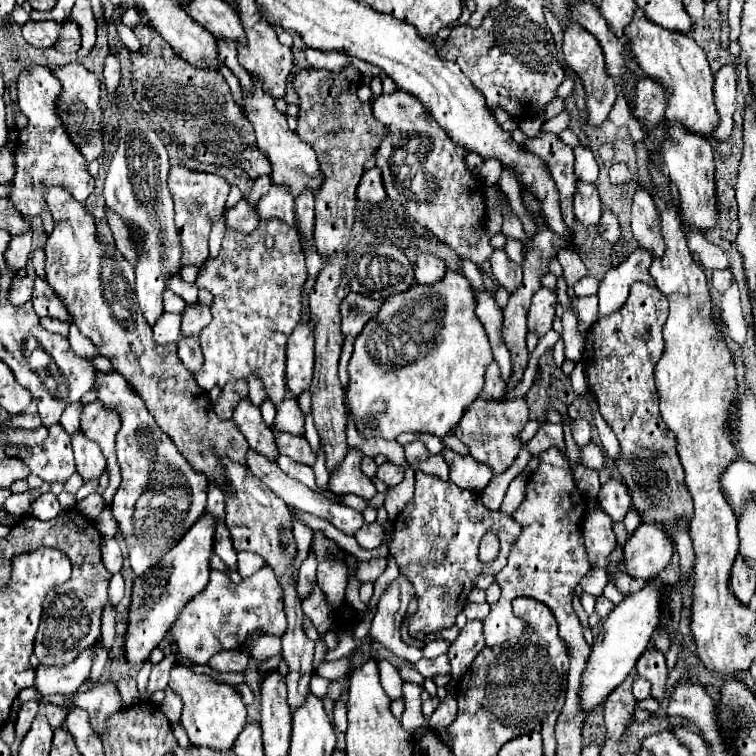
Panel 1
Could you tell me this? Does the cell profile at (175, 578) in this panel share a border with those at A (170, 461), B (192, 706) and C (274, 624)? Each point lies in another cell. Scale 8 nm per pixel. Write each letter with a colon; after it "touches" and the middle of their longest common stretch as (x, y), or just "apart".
A: touches (173, 546)
B: apart
C: touches (190, 601)

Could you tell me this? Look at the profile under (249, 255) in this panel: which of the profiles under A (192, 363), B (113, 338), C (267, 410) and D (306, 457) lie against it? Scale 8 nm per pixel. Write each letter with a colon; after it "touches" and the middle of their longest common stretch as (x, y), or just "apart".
A: touches (202, 354)
B: touches (197, 383)
C: touches (275, 409)
D: touches (287, 431)

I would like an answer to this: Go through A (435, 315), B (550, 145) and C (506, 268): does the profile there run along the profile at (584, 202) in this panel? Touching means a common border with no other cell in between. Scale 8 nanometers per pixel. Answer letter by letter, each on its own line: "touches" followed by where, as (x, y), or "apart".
A: apart
B: touches (573, 200)
C: apart

